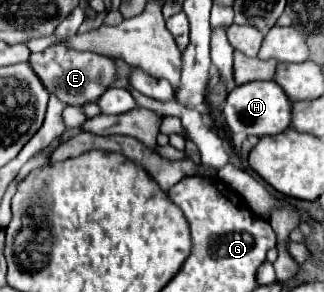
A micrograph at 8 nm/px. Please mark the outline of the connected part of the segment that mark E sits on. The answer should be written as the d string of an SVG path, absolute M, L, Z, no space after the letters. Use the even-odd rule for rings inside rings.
M61 42L45 48L43 52L31 54L29 62L37 72L37 76L45 82L45 88L49 92L55 92L57 98L61 98L61 102L69 106L83 106L85 102L97 100L107 88L111 88L115 80L115 64L109 58L93 52L73 50L73 48L69 50Z

